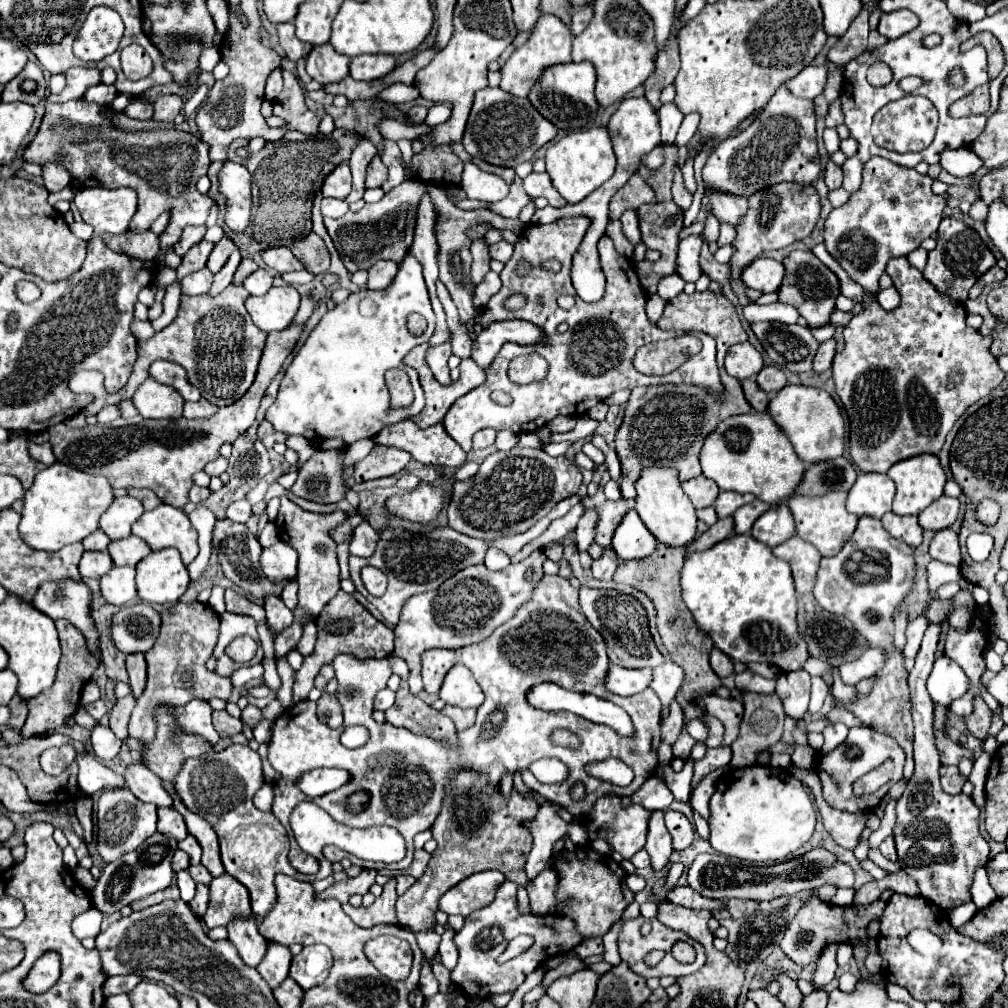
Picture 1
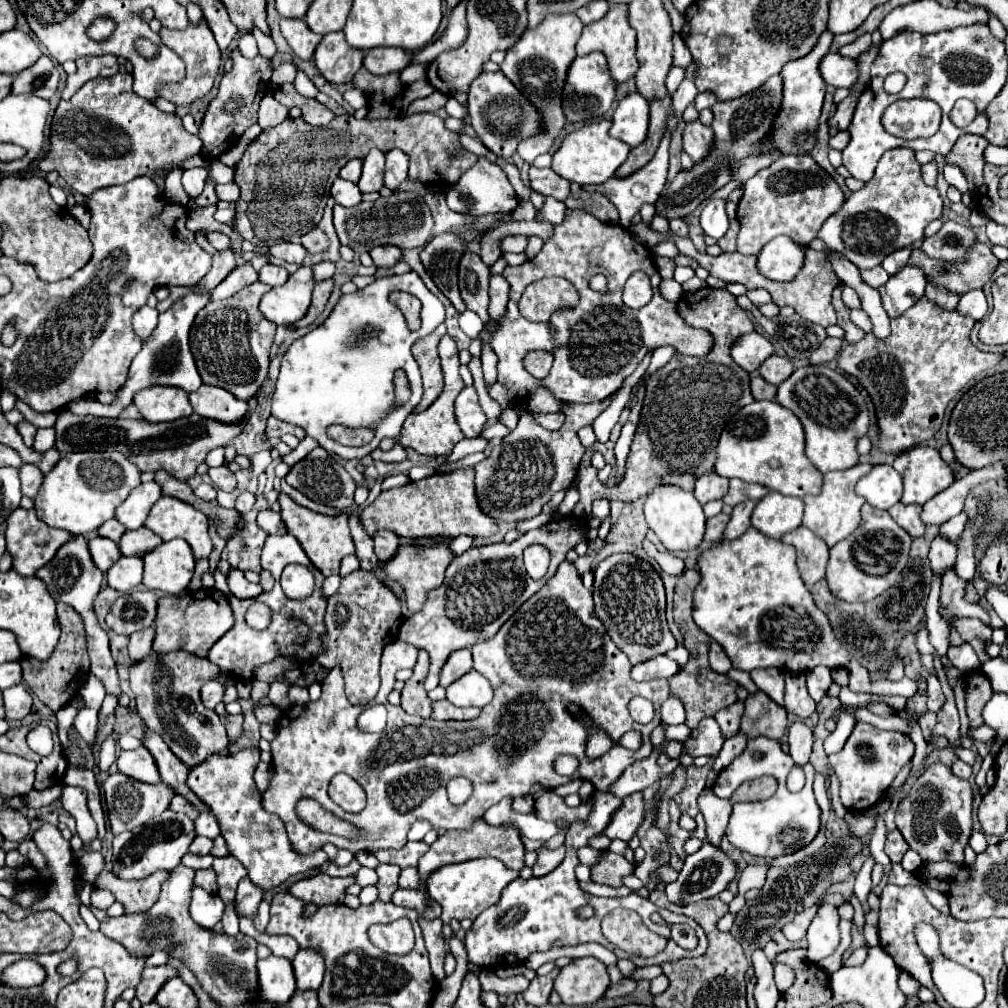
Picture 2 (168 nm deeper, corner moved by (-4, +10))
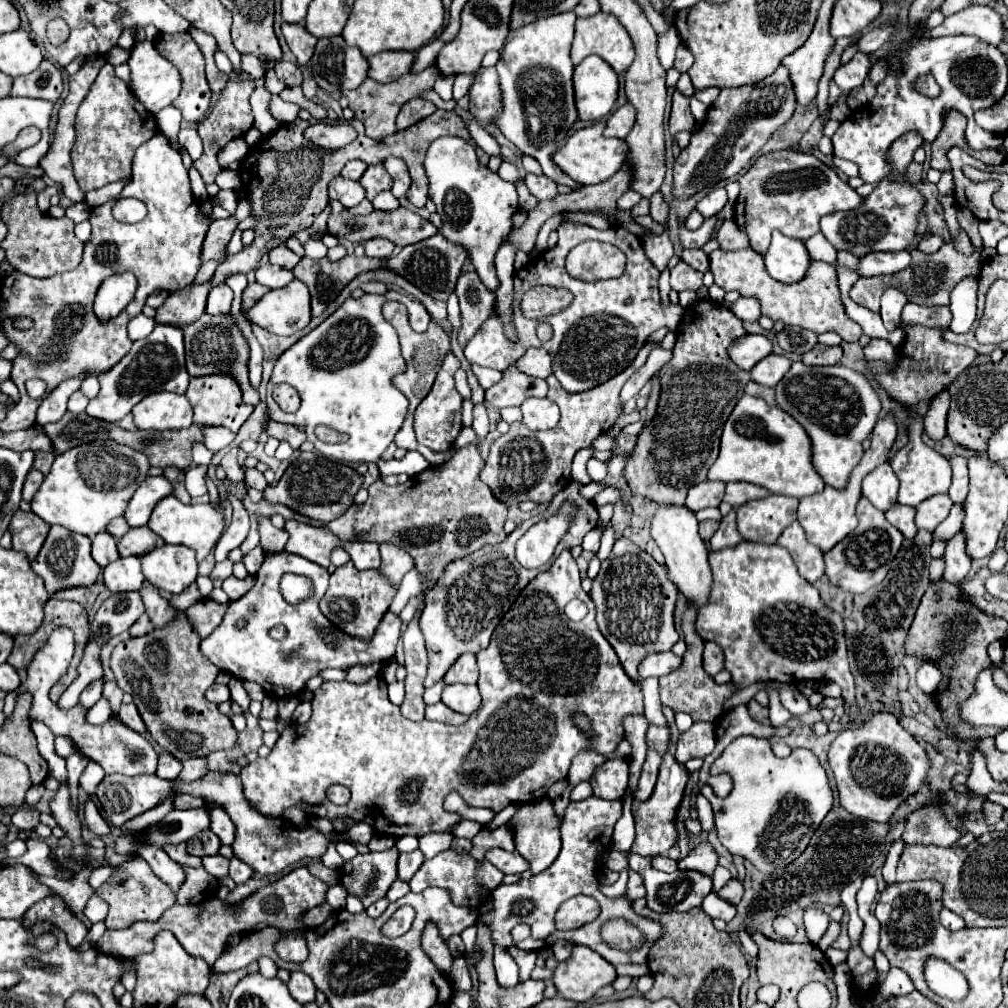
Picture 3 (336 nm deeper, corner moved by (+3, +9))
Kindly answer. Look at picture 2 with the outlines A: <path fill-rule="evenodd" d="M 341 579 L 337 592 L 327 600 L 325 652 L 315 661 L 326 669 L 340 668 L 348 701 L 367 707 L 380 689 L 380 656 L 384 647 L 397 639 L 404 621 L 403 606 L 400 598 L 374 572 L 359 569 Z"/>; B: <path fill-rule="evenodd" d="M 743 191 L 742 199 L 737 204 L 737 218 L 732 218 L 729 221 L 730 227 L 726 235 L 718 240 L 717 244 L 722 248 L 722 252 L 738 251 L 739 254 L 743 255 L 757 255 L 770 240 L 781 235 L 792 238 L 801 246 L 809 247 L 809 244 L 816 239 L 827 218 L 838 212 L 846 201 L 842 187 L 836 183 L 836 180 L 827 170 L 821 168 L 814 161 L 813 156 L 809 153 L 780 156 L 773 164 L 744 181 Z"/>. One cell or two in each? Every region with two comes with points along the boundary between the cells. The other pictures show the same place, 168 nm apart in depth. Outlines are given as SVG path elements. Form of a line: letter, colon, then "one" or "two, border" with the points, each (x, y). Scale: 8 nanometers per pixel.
A: one
B: two, border (737, 218), (739, 224), (736, 237), (737, 250)

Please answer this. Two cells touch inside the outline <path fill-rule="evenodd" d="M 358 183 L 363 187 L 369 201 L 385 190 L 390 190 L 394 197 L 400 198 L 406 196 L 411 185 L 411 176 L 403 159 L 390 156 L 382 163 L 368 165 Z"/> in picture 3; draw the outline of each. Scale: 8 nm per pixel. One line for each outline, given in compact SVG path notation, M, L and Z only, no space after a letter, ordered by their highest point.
M390 156L384 159L382 165L385 166L387 173L391 176L392 187L390 191L393 193L393 196L396 198L406 196L406 191L409 190L411 185L411 176L405 161Z
M382 163L376 165L368 165L367 170L363 173L358 183L365 191L366 199L372 201L380 192L390 190L392 180Z

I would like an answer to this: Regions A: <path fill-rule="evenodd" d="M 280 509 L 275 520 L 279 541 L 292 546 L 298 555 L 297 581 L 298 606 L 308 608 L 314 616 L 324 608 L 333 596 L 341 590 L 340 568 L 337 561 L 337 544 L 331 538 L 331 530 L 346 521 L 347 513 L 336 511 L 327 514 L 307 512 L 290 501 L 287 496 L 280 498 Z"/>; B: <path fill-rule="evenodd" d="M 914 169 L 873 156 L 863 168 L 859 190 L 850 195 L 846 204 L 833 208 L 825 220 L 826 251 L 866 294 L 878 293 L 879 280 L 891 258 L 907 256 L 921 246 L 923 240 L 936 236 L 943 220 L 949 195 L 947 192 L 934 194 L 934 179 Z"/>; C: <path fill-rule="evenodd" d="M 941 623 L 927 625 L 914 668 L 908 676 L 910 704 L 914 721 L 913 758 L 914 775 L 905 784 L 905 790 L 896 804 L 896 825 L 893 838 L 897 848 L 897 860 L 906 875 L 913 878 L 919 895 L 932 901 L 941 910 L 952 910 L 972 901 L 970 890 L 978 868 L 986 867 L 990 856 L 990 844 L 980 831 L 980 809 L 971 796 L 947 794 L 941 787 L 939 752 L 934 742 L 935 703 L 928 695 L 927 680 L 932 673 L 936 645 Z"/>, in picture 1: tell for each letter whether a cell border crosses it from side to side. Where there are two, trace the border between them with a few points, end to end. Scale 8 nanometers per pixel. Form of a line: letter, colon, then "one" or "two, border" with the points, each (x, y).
A: one
B: one
C: one

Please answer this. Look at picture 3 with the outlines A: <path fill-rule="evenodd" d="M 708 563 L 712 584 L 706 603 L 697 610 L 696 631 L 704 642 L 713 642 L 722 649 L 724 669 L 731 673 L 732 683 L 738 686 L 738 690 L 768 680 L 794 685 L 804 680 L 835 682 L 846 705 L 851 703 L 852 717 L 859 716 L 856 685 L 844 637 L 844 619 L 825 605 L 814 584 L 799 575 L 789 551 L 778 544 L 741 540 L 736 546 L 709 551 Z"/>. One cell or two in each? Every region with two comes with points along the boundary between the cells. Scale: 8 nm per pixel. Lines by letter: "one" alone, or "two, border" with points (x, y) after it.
A: one

